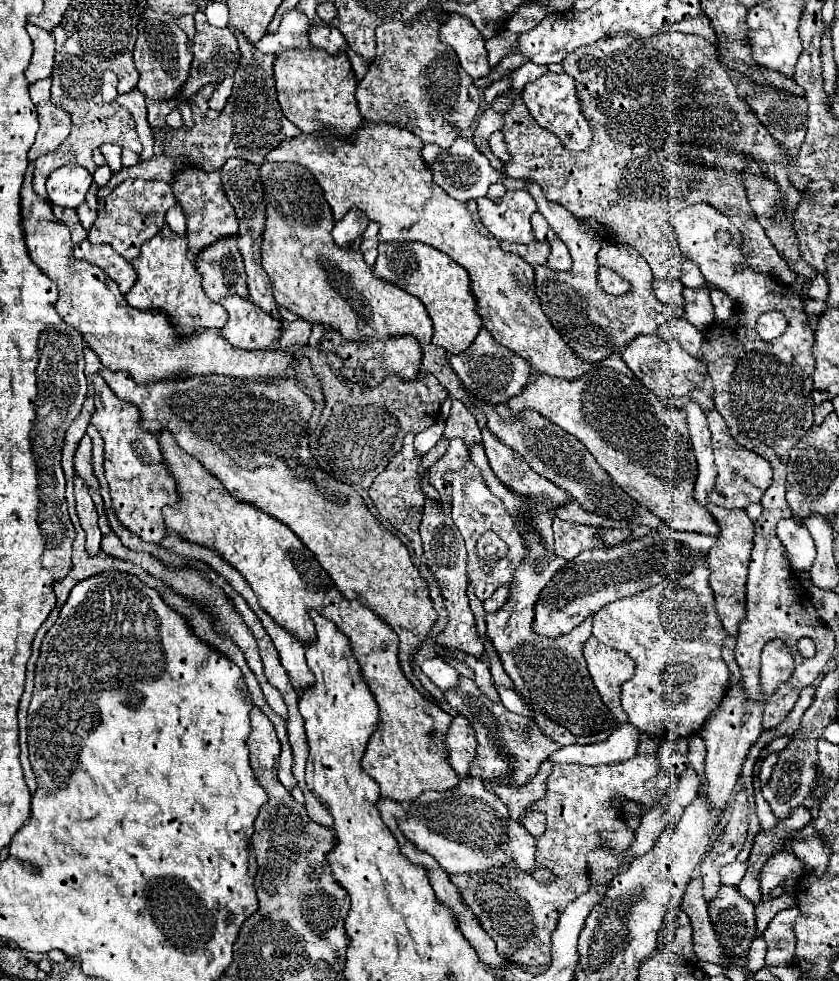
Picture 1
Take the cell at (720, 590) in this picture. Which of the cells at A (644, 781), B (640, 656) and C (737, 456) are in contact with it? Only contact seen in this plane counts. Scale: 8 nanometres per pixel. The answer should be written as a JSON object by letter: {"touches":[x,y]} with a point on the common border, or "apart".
{"A":"apart","B":{"touches":[714,599]},"C":{"touches":[725,507]}}

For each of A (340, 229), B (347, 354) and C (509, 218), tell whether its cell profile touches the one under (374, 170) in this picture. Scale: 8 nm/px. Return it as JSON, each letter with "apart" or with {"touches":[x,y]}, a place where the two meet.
{"A":{"touches":[358,210]},"B":"apart","C":{"touches":[482,223]}}

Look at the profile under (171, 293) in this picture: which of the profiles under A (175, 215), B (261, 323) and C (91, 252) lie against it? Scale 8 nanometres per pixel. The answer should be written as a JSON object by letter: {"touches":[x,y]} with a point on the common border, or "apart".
{"A":{"touches":[173,230]},"B":{"touches":[226,312]},"C":{"touches":[136,277]}}

